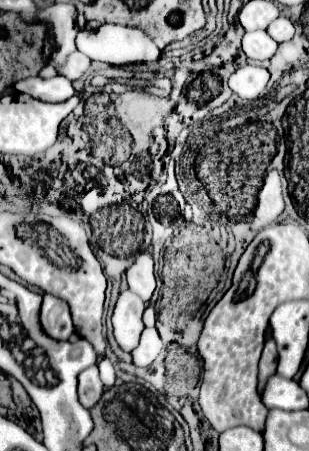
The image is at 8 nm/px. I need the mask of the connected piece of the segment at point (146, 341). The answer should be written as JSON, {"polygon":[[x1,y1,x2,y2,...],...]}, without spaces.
{"polygon":[[144,327,138,347,132,351,132,363,136,367,148,367,160,351,160,337,156,327]]}

